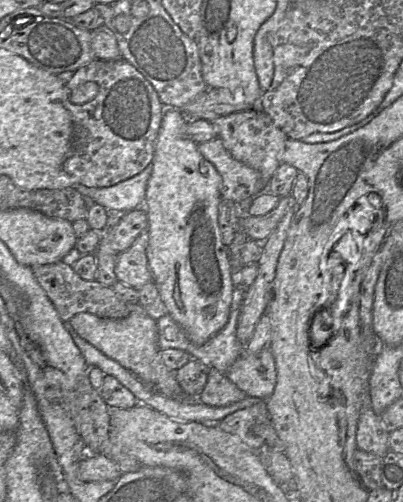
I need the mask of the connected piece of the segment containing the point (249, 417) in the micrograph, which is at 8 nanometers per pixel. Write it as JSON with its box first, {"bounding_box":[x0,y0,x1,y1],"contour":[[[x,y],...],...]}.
{"bounding_box":[216,400,269,451],"contour":[[[266,400],[239,410],[218,422],[216,425],[225,432],[238,436],[249,448],[256,451],[264,446],[264,440],[251,432],[259,416],[269,415]]]}

